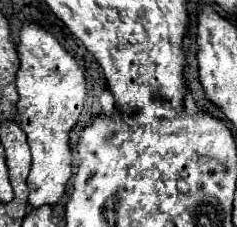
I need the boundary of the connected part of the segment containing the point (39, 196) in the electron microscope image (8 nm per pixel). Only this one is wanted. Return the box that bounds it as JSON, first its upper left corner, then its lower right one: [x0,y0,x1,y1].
[16,23,86,209]

